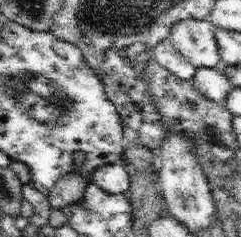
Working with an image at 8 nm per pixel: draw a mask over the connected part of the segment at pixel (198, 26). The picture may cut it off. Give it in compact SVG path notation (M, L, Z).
M186 18L176 22L168 38L197 68L213 68L221 62L214 26L209 18Z

